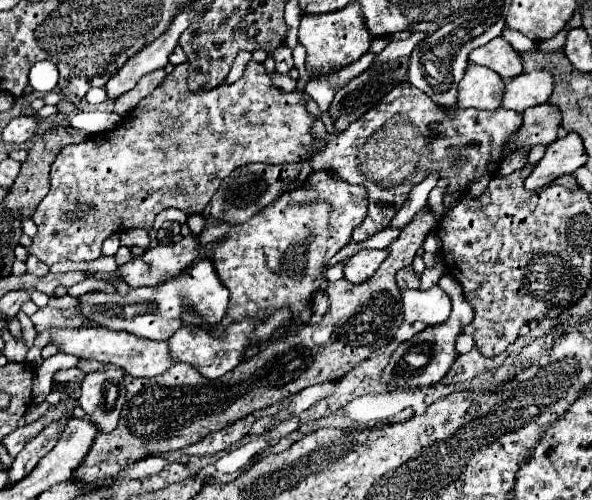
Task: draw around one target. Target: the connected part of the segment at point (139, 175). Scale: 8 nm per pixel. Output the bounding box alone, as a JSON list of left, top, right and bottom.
[29,60,315,266]

